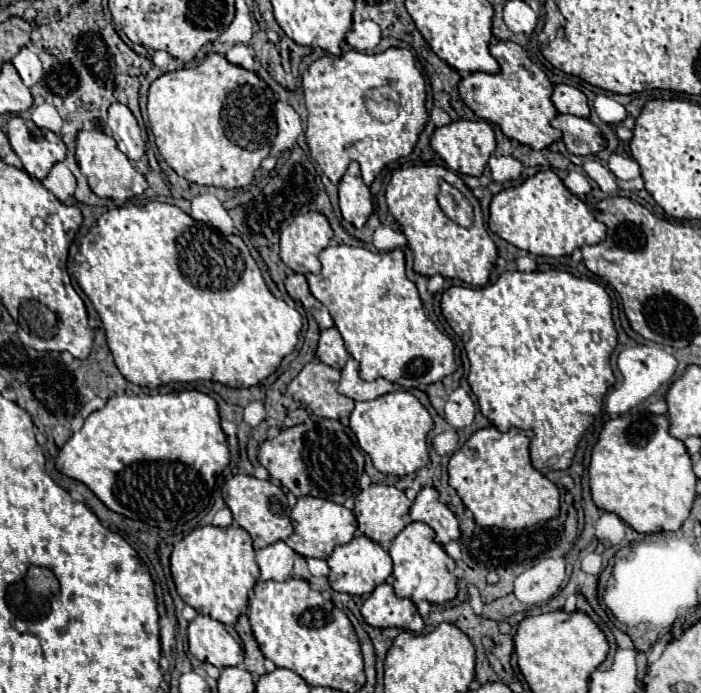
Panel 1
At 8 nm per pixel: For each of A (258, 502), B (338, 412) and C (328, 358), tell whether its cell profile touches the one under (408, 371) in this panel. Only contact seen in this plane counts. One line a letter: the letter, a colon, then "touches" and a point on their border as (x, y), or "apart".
A: apart
B: apart
C: touches (342, 340)

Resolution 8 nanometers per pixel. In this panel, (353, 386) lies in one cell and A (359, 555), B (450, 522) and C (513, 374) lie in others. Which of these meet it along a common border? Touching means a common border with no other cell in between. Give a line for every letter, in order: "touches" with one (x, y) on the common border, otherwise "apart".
A: apart
B: apart
C: apart

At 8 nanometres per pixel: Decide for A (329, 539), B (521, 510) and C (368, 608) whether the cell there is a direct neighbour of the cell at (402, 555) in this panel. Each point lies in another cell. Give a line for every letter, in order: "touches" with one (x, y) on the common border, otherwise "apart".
A: apart
B: apart
C: touches (399, 596)

